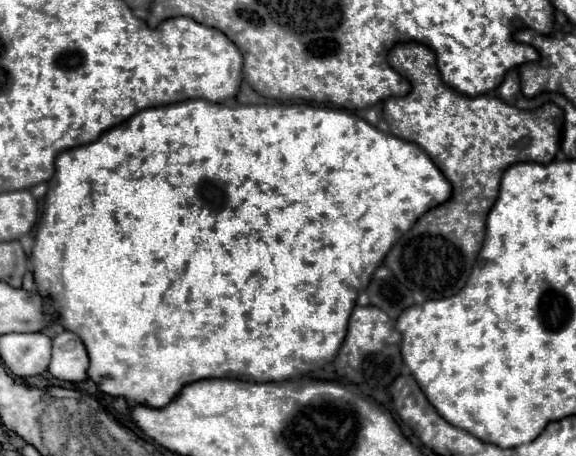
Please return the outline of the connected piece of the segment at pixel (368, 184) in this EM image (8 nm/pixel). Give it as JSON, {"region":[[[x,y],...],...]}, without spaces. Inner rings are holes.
{"region":[[[185,100],[169,106],[159,106],[159,108],[147,108],[141,110],[139,114],[131,116],[127,122],[103,132],[93,144],[79,146],[75,150],[65,150],[63,154],[57,156],[55,160],[55,176],[49,180],[49,190],[45,196],[45,212],[43,218],[37,226],[35,234],[35,246],[33,254],[29,258],[37,292],[43,298],[43,312],[51,318],[57,320],[65,330],[77,334],[81,342],[87,348],[89,354],[89,370],[87,376],[97,384],[97,388],[109,396],[121,396],[131,404],[137,406],[149,406],[149,408],[165,408],[187,384],[193,384],[197,380],[207,380],[207,378],[235,378],[235,380],[245,380],[245,382],[277,382],[277,380],[289,380],[297,378],[301,374],[307,374],[311,370],[323,368],[325,364],[333,362],[337,356],[345,336],[347,336],[347,322],[349,316],[357,304],[359,292],[363,292],[369,282],[373,272],[383,264],[387,252],[397,244],[397,240],[431,208],[447,202],[451,198],[451,186],[447,178],[441,174],[441,170],[431,162],[431,158],[415,146],[413,142],[405,142],[393,134],[385,134],[365,122],[363,118],[341,110],[341,108],[329,108],[329,106],[311,106],[311,104],[259,104],[259,106],[225,106],[225,104],[213,104],[207,100]]]}

